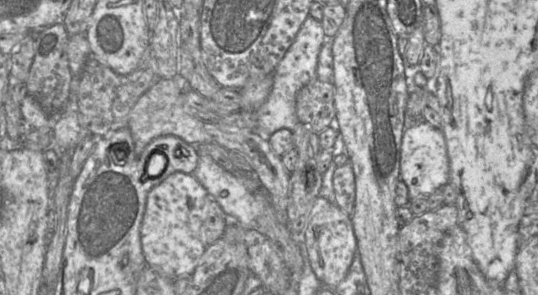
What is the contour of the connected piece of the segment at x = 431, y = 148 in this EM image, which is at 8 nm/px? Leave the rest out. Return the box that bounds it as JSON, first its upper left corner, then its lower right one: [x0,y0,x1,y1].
[400,120,450,199]

